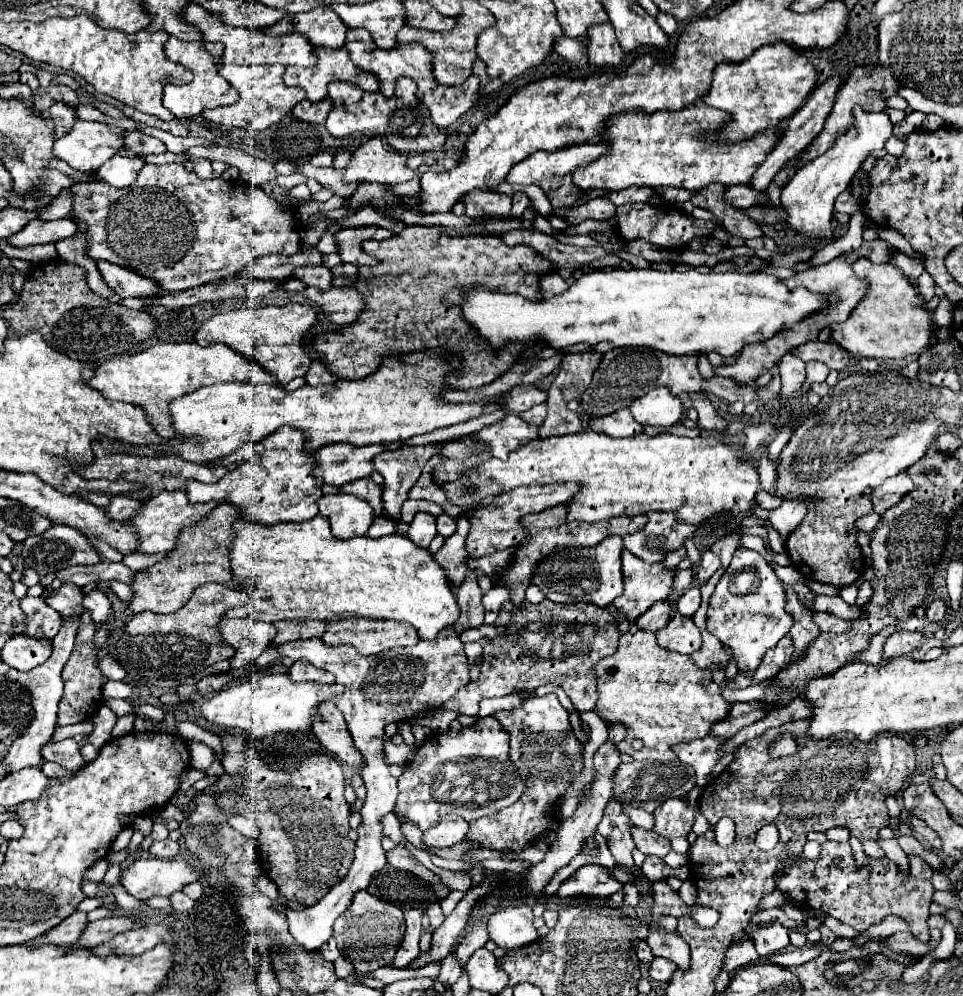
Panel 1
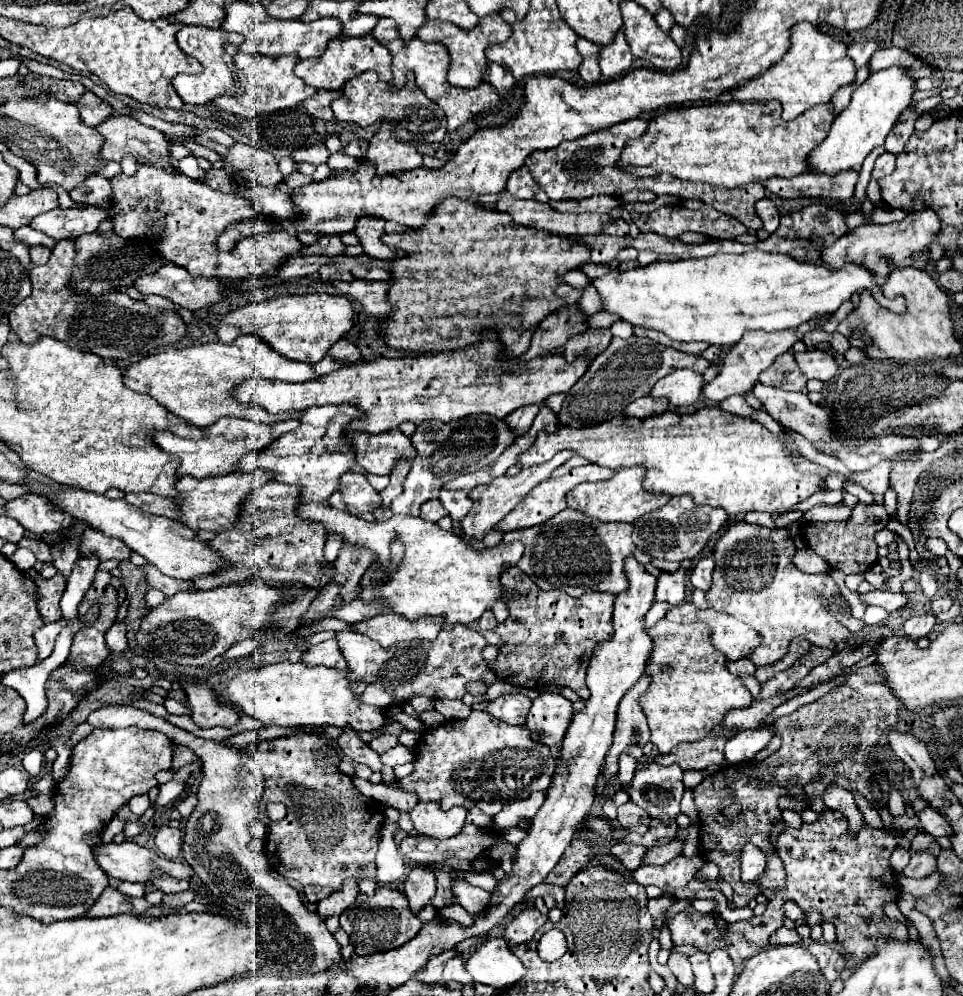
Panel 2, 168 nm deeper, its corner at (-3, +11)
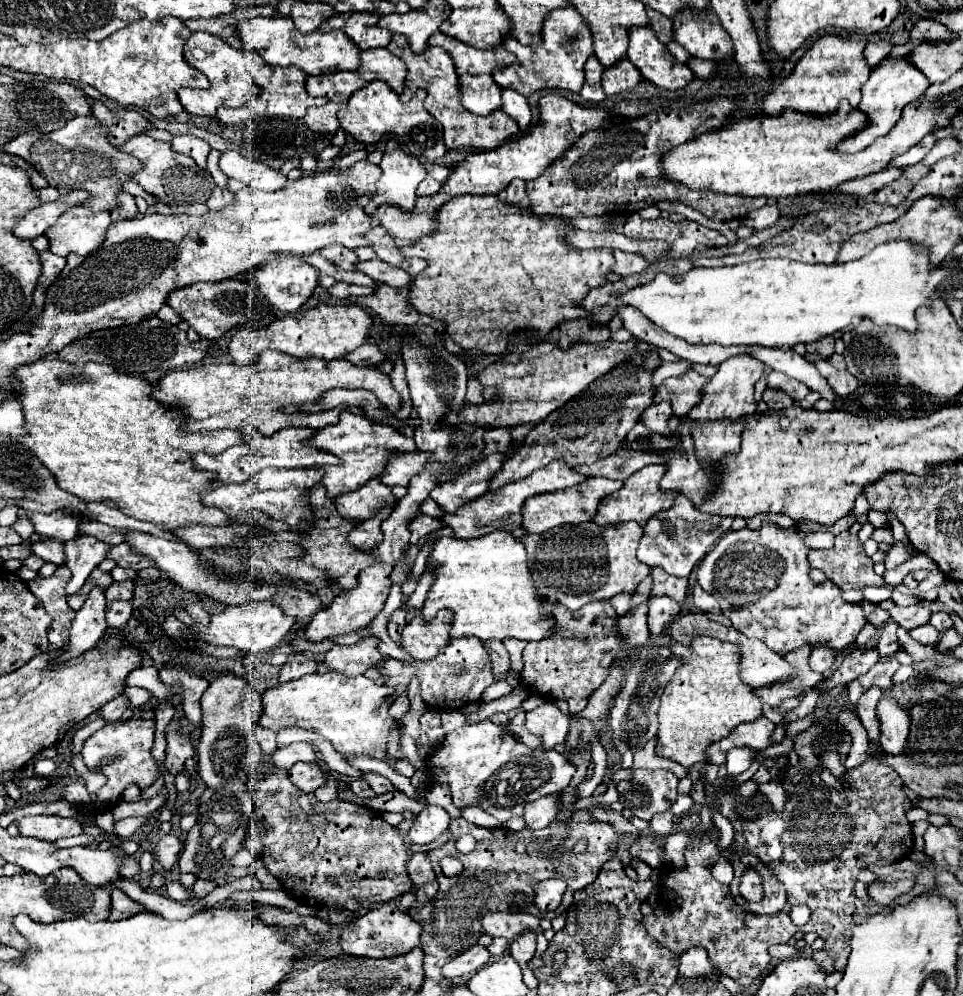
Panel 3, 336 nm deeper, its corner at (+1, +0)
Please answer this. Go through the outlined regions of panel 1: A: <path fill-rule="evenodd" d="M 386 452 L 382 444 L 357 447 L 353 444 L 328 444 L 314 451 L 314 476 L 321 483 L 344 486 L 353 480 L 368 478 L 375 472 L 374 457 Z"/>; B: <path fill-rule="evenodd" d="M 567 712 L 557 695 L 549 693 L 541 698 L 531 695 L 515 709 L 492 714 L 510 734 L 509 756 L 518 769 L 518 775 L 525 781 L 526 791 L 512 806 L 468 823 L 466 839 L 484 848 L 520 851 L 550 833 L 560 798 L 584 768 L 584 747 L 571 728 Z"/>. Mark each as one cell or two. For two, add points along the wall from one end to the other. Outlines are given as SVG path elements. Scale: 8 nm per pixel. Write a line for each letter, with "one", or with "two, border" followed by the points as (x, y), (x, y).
A: one
B: one

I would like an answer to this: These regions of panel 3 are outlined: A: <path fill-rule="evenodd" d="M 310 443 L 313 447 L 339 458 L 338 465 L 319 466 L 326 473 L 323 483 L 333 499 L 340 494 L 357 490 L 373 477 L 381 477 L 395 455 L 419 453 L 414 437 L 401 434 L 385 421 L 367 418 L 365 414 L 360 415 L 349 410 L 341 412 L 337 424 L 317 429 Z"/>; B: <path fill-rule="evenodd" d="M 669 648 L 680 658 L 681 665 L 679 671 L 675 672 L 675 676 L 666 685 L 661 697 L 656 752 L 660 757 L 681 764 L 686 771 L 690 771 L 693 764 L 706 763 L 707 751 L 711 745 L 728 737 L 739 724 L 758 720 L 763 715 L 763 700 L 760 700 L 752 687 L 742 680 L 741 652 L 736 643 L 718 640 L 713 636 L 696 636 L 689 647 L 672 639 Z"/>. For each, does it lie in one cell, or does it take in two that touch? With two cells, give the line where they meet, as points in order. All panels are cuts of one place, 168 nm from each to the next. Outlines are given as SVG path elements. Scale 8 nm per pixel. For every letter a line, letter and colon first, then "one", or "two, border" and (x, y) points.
A: one
B: one

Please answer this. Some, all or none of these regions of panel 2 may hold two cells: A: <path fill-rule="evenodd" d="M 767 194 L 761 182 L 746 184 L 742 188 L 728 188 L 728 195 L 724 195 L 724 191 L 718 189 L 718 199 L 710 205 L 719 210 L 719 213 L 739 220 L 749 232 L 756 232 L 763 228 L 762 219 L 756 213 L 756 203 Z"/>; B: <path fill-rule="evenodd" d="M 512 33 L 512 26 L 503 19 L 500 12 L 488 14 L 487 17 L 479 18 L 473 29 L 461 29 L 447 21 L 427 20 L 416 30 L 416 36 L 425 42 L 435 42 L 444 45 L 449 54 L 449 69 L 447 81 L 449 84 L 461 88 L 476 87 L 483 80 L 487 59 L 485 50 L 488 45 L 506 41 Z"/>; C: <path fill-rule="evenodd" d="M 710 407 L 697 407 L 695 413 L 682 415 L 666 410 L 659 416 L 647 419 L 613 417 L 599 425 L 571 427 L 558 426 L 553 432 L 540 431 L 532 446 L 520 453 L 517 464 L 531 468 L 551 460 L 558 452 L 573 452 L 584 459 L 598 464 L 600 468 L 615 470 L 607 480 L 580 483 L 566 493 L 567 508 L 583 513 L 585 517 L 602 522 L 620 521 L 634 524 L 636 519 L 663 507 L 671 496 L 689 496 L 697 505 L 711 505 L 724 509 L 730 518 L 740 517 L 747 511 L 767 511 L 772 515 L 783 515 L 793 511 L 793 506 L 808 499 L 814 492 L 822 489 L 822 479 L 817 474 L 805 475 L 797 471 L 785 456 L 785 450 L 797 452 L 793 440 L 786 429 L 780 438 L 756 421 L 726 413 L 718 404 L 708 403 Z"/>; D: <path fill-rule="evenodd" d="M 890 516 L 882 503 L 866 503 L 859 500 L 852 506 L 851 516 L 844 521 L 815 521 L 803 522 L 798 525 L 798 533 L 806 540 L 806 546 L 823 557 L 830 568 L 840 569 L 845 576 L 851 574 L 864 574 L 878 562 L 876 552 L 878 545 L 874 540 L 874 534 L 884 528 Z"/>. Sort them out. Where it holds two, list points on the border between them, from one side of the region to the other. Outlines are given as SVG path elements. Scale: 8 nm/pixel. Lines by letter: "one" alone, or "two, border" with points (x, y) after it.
A: one
B: one
C: two, border (615, 470), (620, 467), (642, 467), (642, 488), (648, 492), (670, 496)
D: one

